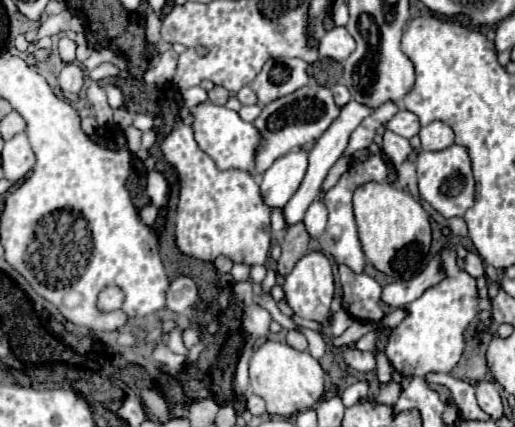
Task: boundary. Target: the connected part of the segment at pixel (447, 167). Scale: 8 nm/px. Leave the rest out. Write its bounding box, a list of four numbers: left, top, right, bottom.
[417,145,475,219]

